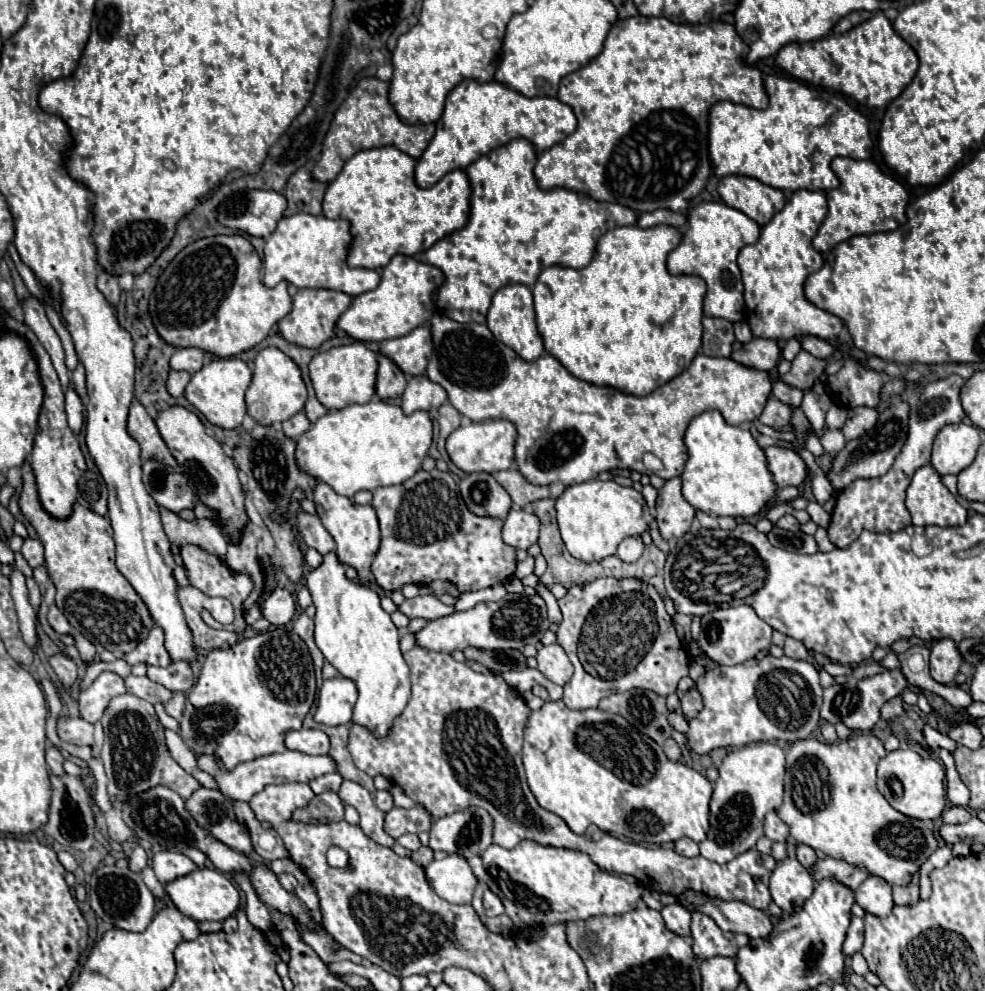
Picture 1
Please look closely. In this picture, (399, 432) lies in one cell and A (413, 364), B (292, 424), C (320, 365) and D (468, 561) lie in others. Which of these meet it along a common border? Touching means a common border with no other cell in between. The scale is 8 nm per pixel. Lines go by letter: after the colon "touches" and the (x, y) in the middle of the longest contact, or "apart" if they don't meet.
A: apart
B: touches (304, 432)
C: touches (352, 403)
D: touches (397, 484)

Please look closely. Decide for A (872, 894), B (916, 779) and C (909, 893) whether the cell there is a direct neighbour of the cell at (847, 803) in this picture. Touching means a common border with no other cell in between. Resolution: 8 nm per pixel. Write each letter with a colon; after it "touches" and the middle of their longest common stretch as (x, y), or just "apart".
A: touches (882, 878)
B: touches (888, 801)
C: touches (907, 880)

